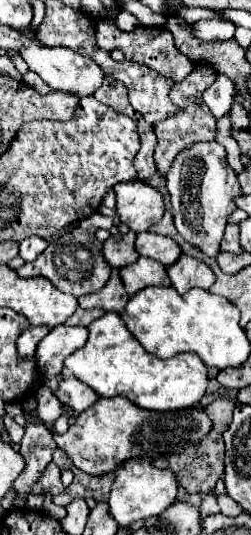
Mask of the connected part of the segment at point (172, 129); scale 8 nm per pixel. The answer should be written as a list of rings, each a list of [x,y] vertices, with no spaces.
[[[197,64],[193,68],[193,72],[183,80],[183,82],[177,82],[171,90],[171,100],[181,106],[179,114],[167,118],[165,122],[159,122],[159,126],[155,126],[155,134],[157,134],[157,148],[155,148],[155,164],[157,164],[157,170],[165,176],[175,154],[195,142],[201,142],[201,140],[215,140],[215,118],[211,114],[211,110],[207,110],[205,102],[201,100],[201,94],[205,88],[209,88],[213,82],[215,82],[217,74],[211,66],[205,66],[205,64]]]

